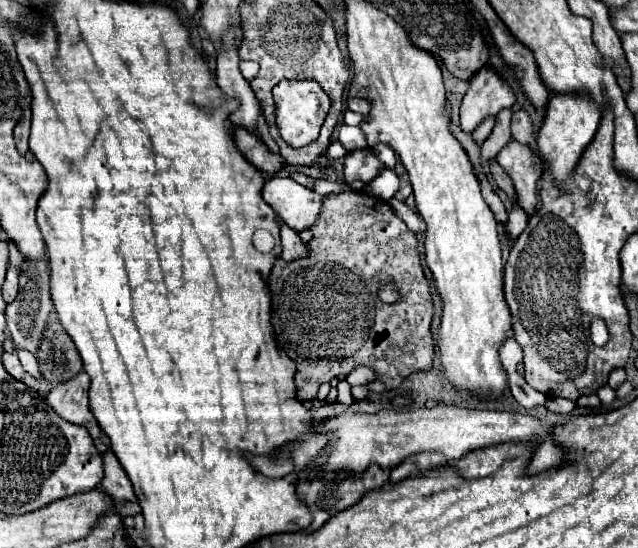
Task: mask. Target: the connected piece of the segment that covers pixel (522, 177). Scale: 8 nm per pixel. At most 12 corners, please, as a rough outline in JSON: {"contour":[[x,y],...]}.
{"contour":[[511,138],[495,162],[513,178],[519,206],[533,214],[543,166]]}

